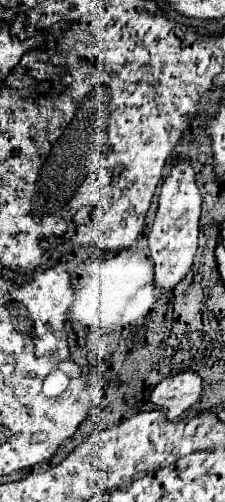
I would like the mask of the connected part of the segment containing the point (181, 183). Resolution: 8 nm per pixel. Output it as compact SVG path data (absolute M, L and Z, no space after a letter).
M189 159L173 165L169 175L161 185L157 215L149 233L149 249L155 261L155 283L157 287L169 291L173 289L185 273L189 273L198 251L198 234L202 212L202 196L196 185L195 171Z

